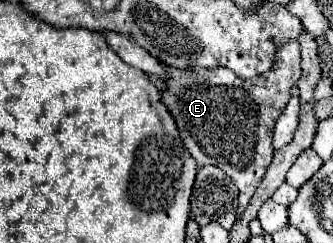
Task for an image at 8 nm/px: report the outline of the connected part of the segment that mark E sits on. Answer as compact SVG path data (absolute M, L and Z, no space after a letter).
M297 41L281 43L277 47L275 63L271 65L271 69L259 77L253 77L251 81L241 79L233 71L223 69L223 67L215 67L215 69L201 69L201 67L177 69L173 65L163 65L163 67L167 67L169 77L163 81L165 87L161 93L161 101L169 109L169 113L173 115L177 129L179 129L179 135L185 143L185 149L195 157L199 167L211 163L211 165L221 167L227 175L231 175L231 179L239 187L239 211L237 211L237 217L239 217L243 213L243 209L247 207L249 199L253 197L257 185L261 183L267 167L271 165L273 151L275 151L271 145L273 127L275 127L283 107L291 99L291 87L301 77L299 43Z

